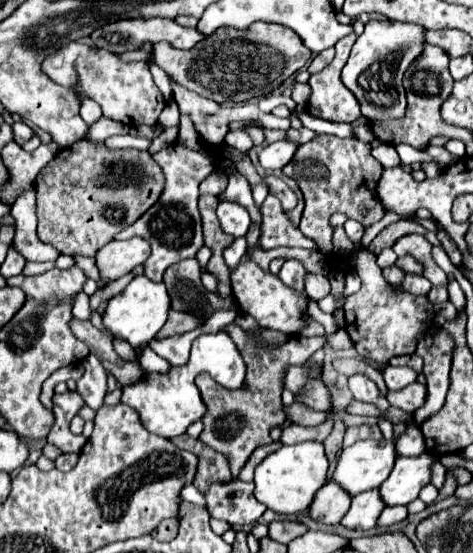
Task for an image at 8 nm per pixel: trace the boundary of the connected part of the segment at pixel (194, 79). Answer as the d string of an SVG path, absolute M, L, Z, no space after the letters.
M261 21L253 23L251 27L241 29L241 31L231 29L231 27L219 27L205 41L199 41L199 45L195 45L193 49L187 49L187 51L173 49L167 43L157 43L153 47L153 53L155 53L155 63L175 83L199 93L201 97L213 99L217 103L243 103L253 97L269 95L273 89L277 89L285 79L289 79L293 73L297 73L311 59L311 51L303 45L301 37L295 31L291 31L283 25L277 25L277 23L261 23Z

